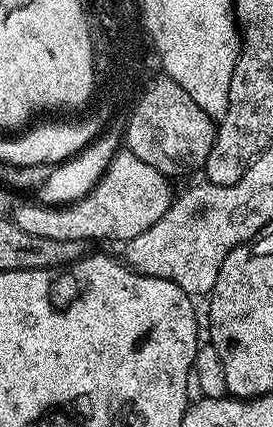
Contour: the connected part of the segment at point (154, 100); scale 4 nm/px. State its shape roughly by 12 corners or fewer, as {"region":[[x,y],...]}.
{"region":[[179,83],[144,86],[123,141],[176,179],[204,166],[217,125]]}

